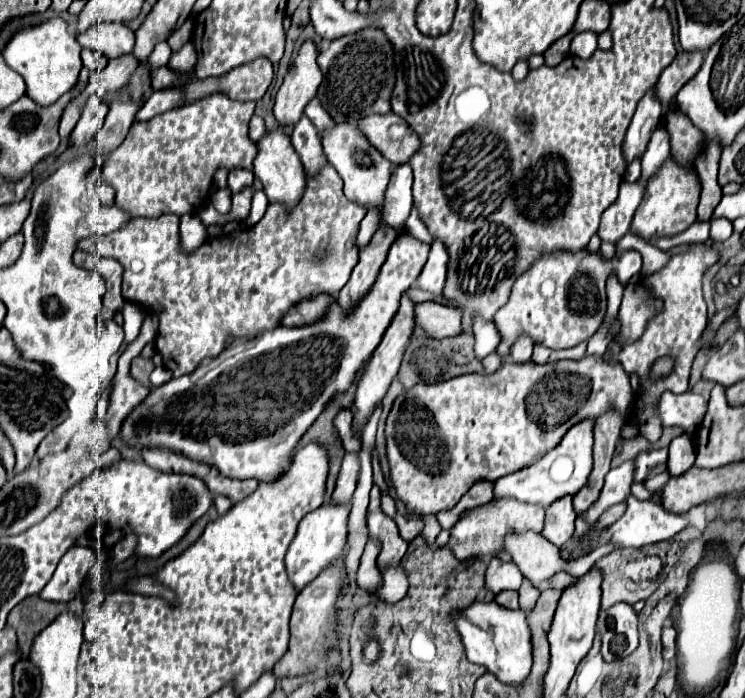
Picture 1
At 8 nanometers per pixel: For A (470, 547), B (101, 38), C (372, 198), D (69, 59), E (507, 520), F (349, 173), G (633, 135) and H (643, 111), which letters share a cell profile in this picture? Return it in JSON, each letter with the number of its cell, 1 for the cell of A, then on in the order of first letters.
{"A":1,"B":2,"C":3,"D":4,"E":1,"F":3,"G":5,"H":5}

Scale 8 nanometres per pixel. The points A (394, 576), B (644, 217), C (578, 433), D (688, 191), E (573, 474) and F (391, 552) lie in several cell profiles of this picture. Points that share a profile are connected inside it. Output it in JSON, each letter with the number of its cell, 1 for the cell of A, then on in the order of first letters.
{"A":1,"B":2,"C":3,"D":2,"E":3,"F":4}

